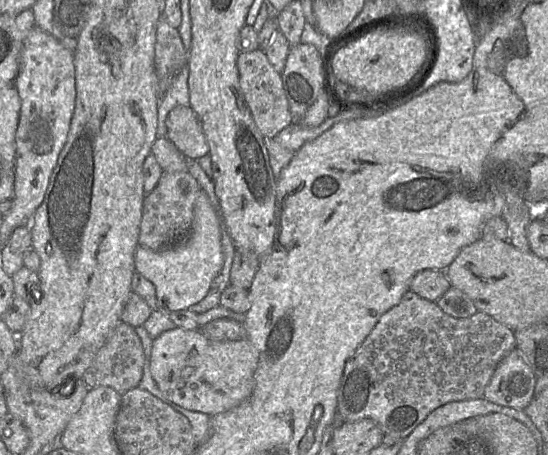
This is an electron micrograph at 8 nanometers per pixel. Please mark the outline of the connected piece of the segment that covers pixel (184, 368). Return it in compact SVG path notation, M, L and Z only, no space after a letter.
M176 327L153 339L150 372L160 391L170 401L184 409L212 416L238 406L251 395L257 364L258 351L246 338L215 341L203 335L199 329Z

